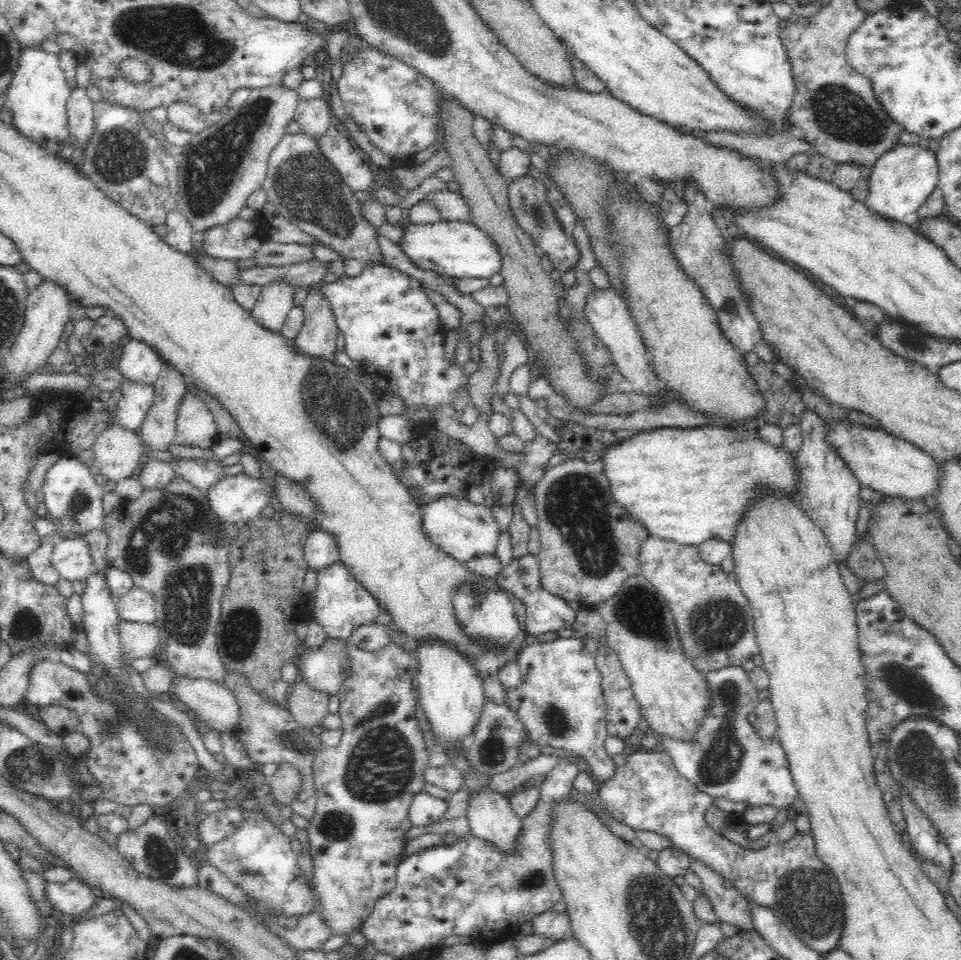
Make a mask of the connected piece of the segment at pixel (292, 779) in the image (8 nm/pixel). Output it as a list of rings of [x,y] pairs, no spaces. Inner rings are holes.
[[[280,763],[269,778],[271,796],[280,806],[291,807],[302,792],[302,775],[290,763]]]

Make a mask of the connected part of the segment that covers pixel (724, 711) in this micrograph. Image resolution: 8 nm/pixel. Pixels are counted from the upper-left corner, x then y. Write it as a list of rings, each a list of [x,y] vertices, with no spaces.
[[[739,666],[719,668],[705,673],[704,677],[712,695],[712,706],[707,710],[699,731],[696,731],[688,742],[672,739],[672,737],[662,737],[663,748],[670,755],[678,774],[713,800],[726,799],[742,802],[751,807],[766,805],[778,809],[783,807],[791,809],[798,792],[790,775],[784,749],[776,736],[773,739],[762,739],[756,735],[752,727],[752,717],[756,705],[760,702],[759,690],[750,682],[746,671]]]

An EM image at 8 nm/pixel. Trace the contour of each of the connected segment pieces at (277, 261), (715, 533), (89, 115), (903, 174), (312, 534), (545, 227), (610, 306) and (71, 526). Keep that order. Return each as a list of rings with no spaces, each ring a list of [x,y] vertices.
[[[268,239],[253,258],[254,266],[285,267],[311,261],[315,258],[310,245],[298,243],[282,244]]]
[[[710,426],[679,428],[679,427],[660,427],[650,430],[636,432],[636,434],[622,440],[616,446],[611,445],[602,452],[600,463],[603,465],[603,471],[608,477],[611,484],[612,498],[621,504],[633,518],[640,520],[648,529],[650,535],[659,536],[664,540],[671,540],[683,545],[698,546],[710,539],[718,539],[731,544],[734,538],[738,523],[742,520],[744,512],[746,512],[758,499],[766,495],[786,495],[792,501],[796,500],[797,490],[800,489],[799,483],[799,466],[795,461],[796,454],[790,453],[783,445],[775,447],[770,442],[764,440],[757,432],[747,431],[744,428],[728,426]]]
[[[75,87],[67,101],[67,119],[70,135],[74,136],[82,152],[94,132],[94,103],[86,95],[86,89]]]
[[[898,143],[879,156],[865,177],[868,183],[868,196],[862,203],[876,214],[882,215],[884,219],[902,223],[914,218],[916,210],[924,204],[932,190],[937,188],[938,163],[936,155],[928,147]]]
[[[311,528],[304,540],[303,553],[309,568],[319,571],[340,561],[336,537],[321,528]]]
[[[534,172],[514,181],[509,181],[508,188],[508,199],[512,214],[523,228],[523,231],[532,237],[540,255],[549,256],[550,260],[552,260],[553,268],[559,270],[560,273],[572,268],[572,266],[576,266],[578,256],[580,256],[578,248],[569,232],[562,229],[562,226],[558,223],[554,210],[546,200],[549,182],[541,174]]]
[[[594,288],[586,294],[584,305],[585,318],[590,322],[597,338],[608,348],[612,354],[612,360],[620,373],[632,385],[632,389],[638,394],[658,394],[663,384],[658,379],[652,368],[652,355],[647,353],[635,321],[627,309],[623,298],[616,291]]]
[[[64,455],[47,470],[40,500],[43,513],[57,523],[59,531],[83,536],[91,530],[101,528],[104,495],[104,487],[96,483],[93,470],[76,457]]]

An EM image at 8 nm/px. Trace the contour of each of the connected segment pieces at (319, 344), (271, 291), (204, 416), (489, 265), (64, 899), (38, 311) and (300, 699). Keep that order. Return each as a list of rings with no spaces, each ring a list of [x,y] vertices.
[[[310,285],[302,306],[305,320],[294,340],[295,349],[310,357],[334,361],[339,329],[332,305],[317,285]]]
[[[273,280],[261,286],[260,296],[251,314],[268,331],[281,333],[284,322],[295,308],[296,287],[288,280]]]
[[[186,393],[176,412],[174,444],[212,449],[220,441],[214,415],[197,395]]]
[[[444,219],[434,224],[406,223],[402,231],[401,250],[421,269],[454,278],[490,278],[501,274],[502,257],[499,248],[488,233],[474,223]]]
[[[75,877],[64,883],[46,881],[43,896],[59,915],[67,919],[84,916],[96,900],[90,886]]]
[[[43,279],[28,295],[24,326],[10,352],[4,356],[6,377],[2,382],[9,388],[11,382],[21,385],[36,368],[44,366],[58,346],[62,332],[69,321],[71,301],[66,289],[51,280]]]
[[[297,680],[288,687],[286,707],[303,729],[311,730],[330,713],[329,694],[310,688],[304,680]]]

